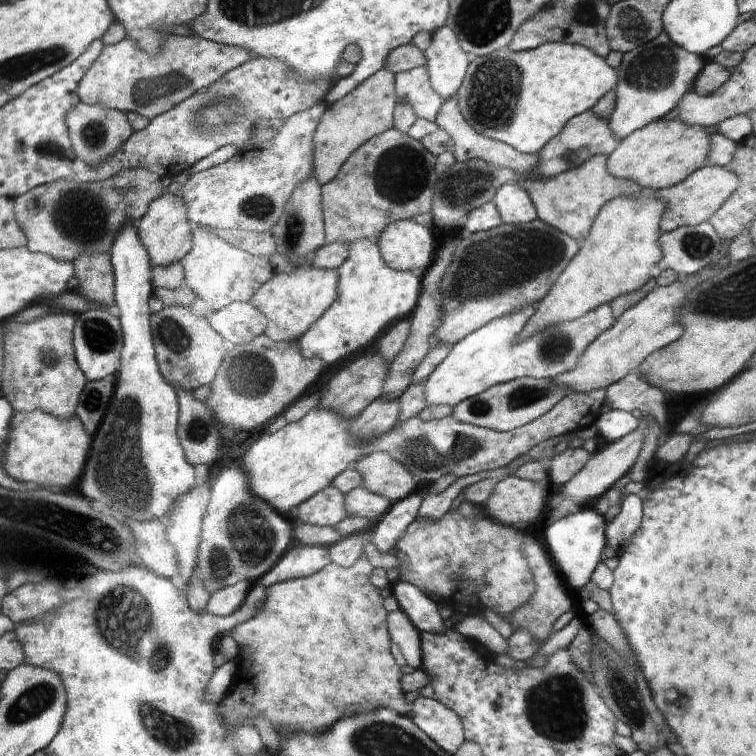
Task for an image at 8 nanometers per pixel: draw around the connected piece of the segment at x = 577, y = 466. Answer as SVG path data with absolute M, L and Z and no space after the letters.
M583 445L577 448L568 447L560 454L554 455L547 468L549 480L555 487L565 485L577 472L587 466L592 456L591 447Z

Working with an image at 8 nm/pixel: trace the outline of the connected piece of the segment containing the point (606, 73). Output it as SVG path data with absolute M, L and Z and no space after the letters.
M548 42L525 51L506 46L469 63L466 78L455 99L467 123L476 132L509 144L521 153L536 155L572 118L592 110L598 100L615 88L618 82L618 72L607 63L605 57L581 44Z

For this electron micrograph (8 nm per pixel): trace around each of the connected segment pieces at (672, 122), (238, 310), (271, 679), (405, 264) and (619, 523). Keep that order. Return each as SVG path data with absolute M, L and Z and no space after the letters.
M670 115L622 138L619 148L608 155L607 168L612 175L636 181L641 188L665 189L706 167L710 162L711 144L711 134L705 127L689 125L680 117Z
M236 301L213 312L211 325L227 345L245 345L264 334L267 316L251 302Z
M362 555L352 566L341 567L331 562L308 578L280 582L268 588L264 608L252 620L240 620L236 626L234 640L252 650L252 672L238 672L234 684L240 686L230 686L224 694L221 709L228 721L245 718L250 722L252 714L264 714L284 734L320 732L348 712L366 712L382 706L396 708L397 713L411 718L411 704L404 702L406 694L400 688L400 666L390 654L383 595L370 582L373 570Z
M401 220L390 224L377 243L382 249L383 259L397 271L420 268L430 262L432 234L412 220Z
M637 494L622 498L620 512L607 527L607 543L620 554L628 539L636 532L643 515L643 500Z

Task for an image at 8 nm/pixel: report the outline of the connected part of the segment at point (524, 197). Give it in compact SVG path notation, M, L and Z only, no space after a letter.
M504 183L491 201L503 223L519 225L538 218L534 201L520 184Z

